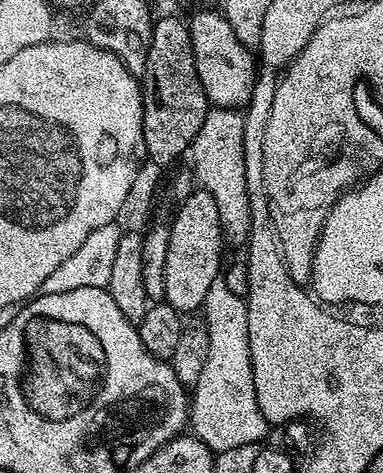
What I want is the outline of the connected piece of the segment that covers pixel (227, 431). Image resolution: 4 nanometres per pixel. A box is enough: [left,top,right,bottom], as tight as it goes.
[190,277,270,453]

